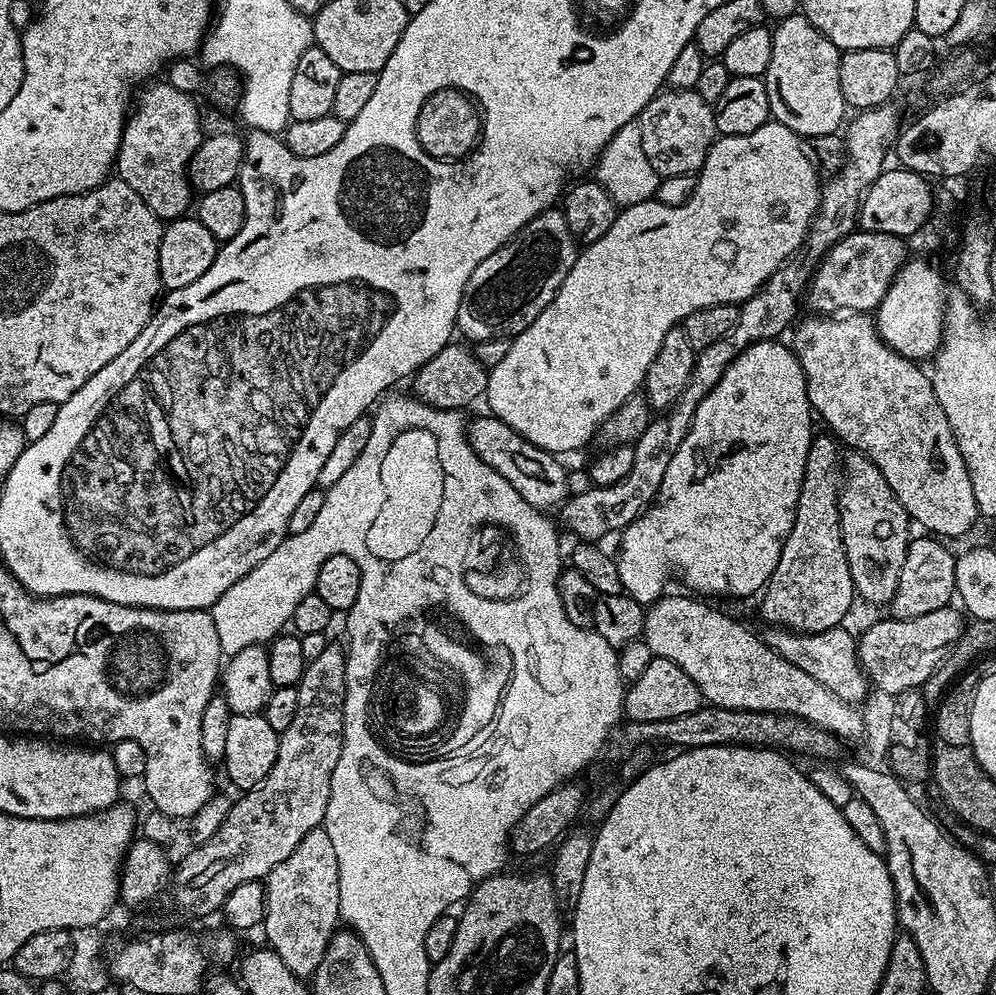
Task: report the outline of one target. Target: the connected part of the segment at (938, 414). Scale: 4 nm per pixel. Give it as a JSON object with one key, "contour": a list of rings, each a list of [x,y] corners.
{"contour":[[[816,314],[812,320],[801,319],[795,325],[796,344],[794,343],[794,351],[798,362],[804,371],[804,377],[808,383],[808,400],[812,404],[812,411],[817,417],[820,416],[829,424],[831,435],[840,441],[841,445],[847,446],[851,451],[858,452],[869,459],[874,466],[878,466],[882,475],[886,478],[886,482],[890,484],[890,488],[897,496],[898,502],[905,508],[909,521],[921,524],[925,533],[931,534],[936,538],[945,538],[944,536],[964,536],[972,527],[975,526],[976,520],[980,516],[977,502],[974,498],[974,489],[971,486],[970,474],[967,472],[966,462],[963,461],[962,453],[958,450],[958,442],[955,441],[954,434],[951,433],[950,423],[946,420],[946,413],[942,410],[942,405],[938,402],[938,397],[934,392],[932,385],[932,377],[927,371],[924,372],[919,363],[907,360],[895,352],[890,346],[886,346],[886,342],[880,337],[873,317],[868,314],[848,314],[843,318],[833,318],[828,314]]]}

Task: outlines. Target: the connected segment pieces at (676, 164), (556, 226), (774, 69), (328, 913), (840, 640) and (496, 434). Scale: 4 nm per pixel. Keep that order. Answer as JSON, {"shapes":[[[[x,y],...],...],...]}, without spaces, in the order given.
{"shapes":[[[[691,88],[661,90],[642,110],[638,123],[642,130],[642,151],[662,178],[699,173],[712,143],[718,139],[715,107]]],[[[559,207],[547,208],[535,216],[522,231],[494,250],[474,274],[470,274],[456,315],[459,335],[464,335],[465,341],[477,342],[511,338],[526,330],[526,326],[550,306],[566,274],[570,274],[570,266],[574,266],[577,255],[578,245]]],[[[802,14],[787,16],[772,28],[774,51],[770,57],[770,66],[762,77],[766,86],[766,94],[770,98],[771,119],[777,124],[794,130],[802,138],[811,138],[839,133],[845,123],[846,105],[842,98],[842,86],[838,82],[838,66],[840,65],[841,49],[834,46],[811,22]]],[[[324,827],[310,830],[286,862],[278,862],[263,881],[264,918],[262,929],[267,947],[290,966],[297,978],[310,978],[326,954],[326,946],[338,931],[340,895],[338,894],[338,857]]],[[[841,626],[821,632],[790,632],[786,628],[769,627],[762,639],[770,646],[770,650],[786,658],[786,662],[798,666],[798,670],[806,670],[810,678],[822,682],[822,686],[826,686],[830,694],[838,694],[838,698],[842,698],[842,702],[847,704],[859,705],[860,699],[870,692],[870,685],[856,653],[857,637],[851,636],[846,629],[847,627]]],[[[483,415],[469,419],[466,424],[466,435],[474,454],[478,454],[478,458],[482,458],[482,462],[486,462],[490,470],[498,470],[498,474],[502,474],[502,478],[506,478],[506,482],[510,482],[510,486],[514,486],[514,490],[518,490],[518,494],[522,494],[522,498],[530,502],[530,506],[541,510],[559,509],[569,497],[569,469],[563,468],[553,453],[526,442],[522,434],[510,430],[510,426],[506,426],[506,422],[502,422],[497,416]]]]}

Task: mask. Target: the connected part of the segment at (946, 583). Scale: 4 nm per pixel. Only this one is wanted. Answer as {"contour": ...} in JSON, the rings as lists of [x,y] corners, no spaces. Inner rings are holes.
{"contour":[[[928,534],[912,538],[908,542],[905,562],[898,577],[898,588],[890,603],[891,615],[898,620],[922,618],[930,610],[949,607],[956,596],[956,556],[948,548],[943,548],[939,539]]]}

